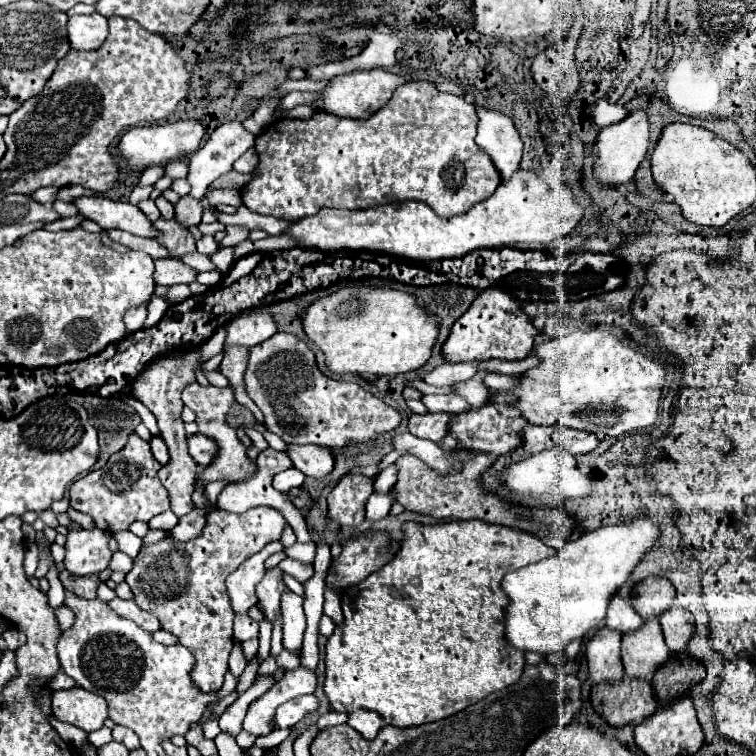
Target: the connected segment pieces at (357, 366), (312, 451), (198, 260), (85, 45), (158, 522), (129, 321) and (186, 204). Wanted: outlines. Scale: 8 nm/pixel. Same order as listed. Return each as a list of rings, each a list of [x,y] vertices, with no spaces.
[[[344,286],[330,296],[318,298],[308,306],[304,314],[304,332],[310,342],[314,342],[326,356],[328,370],[336,374],[358,374],[358,376],[394,376],[402,372],[418,370],[430,358],[432,346],[438,338],[438,322],[430,312],[416,304],[414,296],[392,290],[392,288],[372,288],[372,286]]]
[[[288,444],[286,454],[290,456],[292,464],[306,476],[326,476],[334,468],[334,458],[328,448],[322,446],[300,446],[300,444]]]
[[[198,252],[184,256],[182,262],[188,264],[190,268],[198,270],[198,272],[202,272],[202,270],[212,270],[212,268],[214,268],[214,264],[210,262],[210,258],[208,258],[208,256],[202,256],[202,254],[198,254]]]
[[[98,12],[68,20],[70,50],[96,50],[108,36],[108,20]]]
[[[166,510],[158,516],[154,516],[150,522],[148,522],[149,529],[153,530],[172,530],[178,522],[178,516],[172,512],[172,510]]]
[[[146,306],[132,308],[130,312],[126,312],[126,330],[138,332],[140,328],[144,328],[144,320],[146,320]]]
[[[188,196],[180,198],[180,202],[174,206],[176,208],[176,222],[184,228],[192,228],[196,224],[200,224],[200,218],[202,218],[202,212],[204,212],[204,206],[200,200],[190,200]]]

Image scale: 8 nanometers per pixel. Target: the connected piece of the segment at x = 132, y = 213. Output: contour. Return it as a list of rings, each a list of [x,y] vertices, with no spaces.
[[[80,196],[80,198],[74,198],[72,204],[78,208],[78,212],[84,218],[94,220],[104,230],[120,228],[144,238],[156,236],[154,226],[144,216],[144,212],[128,202],[114,202],[104,196]]]

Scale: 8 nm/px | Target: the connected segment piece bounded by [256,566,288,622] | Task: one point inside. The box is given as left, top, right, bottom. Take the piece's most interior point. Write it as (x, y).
(269, 591)

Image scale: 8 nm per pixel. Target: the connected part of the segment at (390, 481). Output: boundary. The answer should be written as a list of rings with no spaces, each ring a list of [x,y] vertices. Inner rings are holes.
[[[394,464],[390,466],[390,468],[386,468],[384,472],[380,472],[376,478],[374,478],[374,492],[388,492],[390,490],[390,486],[394,486],[394,476],[396,476],[396,472],[394,472]]]

